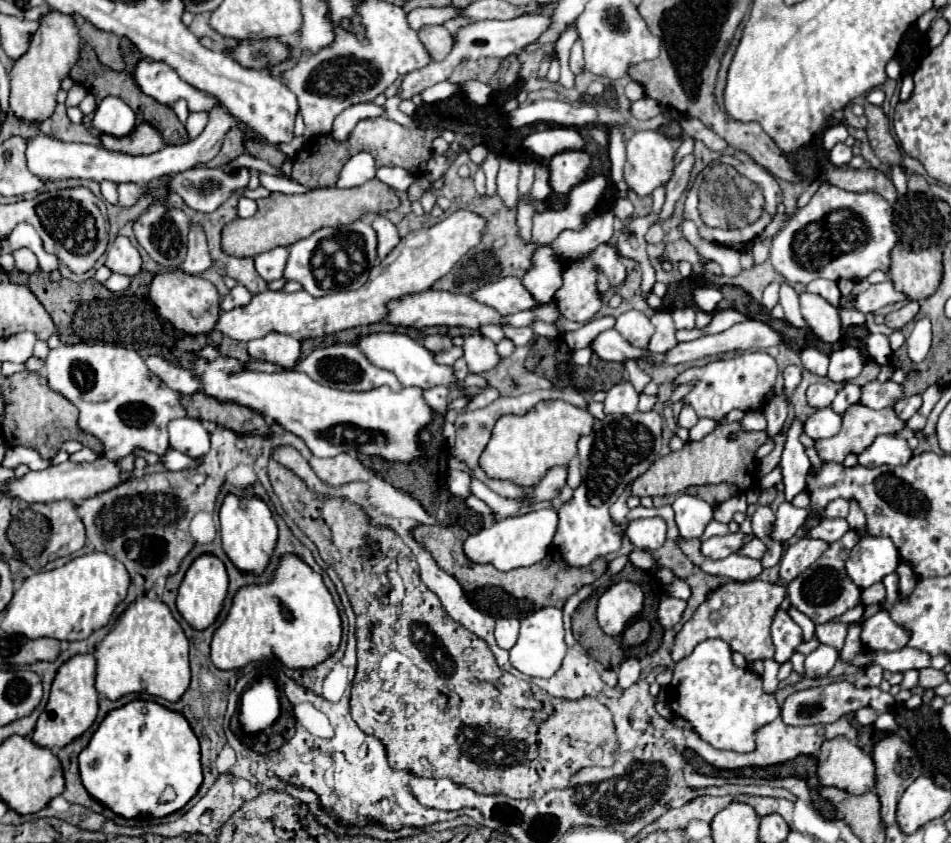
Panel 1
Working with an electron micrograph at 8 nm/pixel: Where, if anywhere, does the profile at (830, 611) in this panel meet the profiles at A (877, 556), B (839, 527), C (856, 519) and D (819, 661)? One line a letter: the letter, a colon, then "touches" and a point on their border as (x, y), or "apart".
A: touches (846, 568)
B: touches (840, 538)
C: touches (856, 531)
D: apart

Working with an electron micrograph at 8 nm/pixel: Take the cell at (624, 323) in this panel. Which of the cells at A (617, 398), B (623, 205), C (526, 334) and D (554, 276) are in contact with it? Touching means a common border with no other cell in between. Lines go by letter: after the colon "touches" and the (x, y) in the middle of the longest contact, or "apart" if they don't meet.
A: apart
B: apart
C: apart
D: apart

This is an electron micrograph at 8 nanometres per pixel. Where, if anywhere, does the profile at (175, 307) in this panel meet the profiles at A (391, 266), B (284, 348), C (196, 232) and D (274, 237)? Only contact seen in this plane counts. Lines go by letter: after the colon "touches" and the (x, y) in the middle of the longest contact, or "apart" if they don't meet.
A: touches (217, 319)
B: apart
C: touches (189, 273)
D: apart

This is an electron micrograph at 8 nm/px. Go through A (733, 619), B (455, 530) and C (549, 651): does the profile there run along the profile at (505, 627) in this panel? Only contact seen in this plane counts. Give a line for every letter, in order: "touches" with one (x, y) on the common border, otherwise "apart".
A: apart
B: touches (509, 617)
C: touches (517, 636)

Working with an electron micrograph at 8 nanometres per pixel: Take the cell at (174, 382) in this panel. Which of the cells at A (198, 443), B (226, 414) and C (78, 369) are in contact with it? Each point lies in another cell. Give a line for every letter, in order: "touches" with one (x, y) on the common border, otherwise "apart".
A: apart
B: touches (192, 393)
C: touches (160, 378)

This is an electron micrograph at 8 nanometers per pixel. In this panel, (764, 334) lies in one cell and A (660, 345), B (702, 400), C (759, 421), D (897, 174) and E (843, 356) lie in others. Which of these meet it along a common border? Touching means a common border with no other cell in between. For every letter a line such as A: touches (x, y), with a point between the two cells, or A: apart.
A: touches (670, 348)
B: touches (752, 350)
C: apart
D: apart
E: apart

